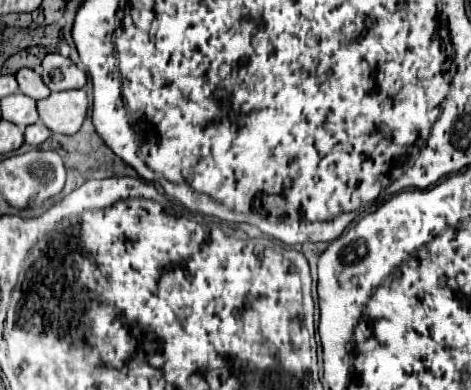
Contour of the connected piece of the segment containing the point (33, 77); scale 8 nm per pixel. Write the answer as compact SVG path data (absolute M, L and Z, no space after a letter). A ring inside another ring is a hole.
M22 68L16 72L16 80L20 86L20 92L34 98L34 100L42 100L46 96L50 96L50 90L44 86L42 78L38 72L30 70L30 68Z

